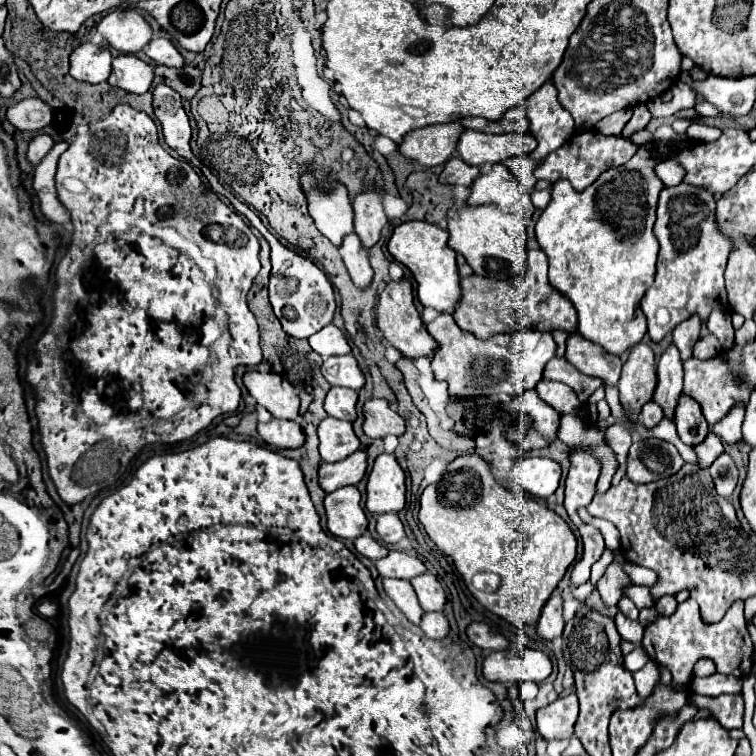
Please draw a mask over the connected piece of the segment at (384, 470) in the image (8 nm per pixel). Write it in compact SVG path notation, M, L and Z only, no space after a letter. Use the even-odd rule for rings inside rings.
M379 454L367 478L367 510L371 514L399 512L405 506L405 472L393 454Z

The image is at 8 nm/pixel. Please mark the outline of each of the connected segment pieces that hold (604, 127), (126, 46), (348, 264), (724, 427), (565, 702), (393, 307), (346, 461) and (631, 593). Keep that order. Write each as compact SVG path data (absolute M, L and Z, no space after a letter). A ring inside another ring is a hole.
M621 110L611 116L605 116L595 128L601 134L621 134L621 128L629 122L629 118L631 118L631 110Z
M113 10L105 14L97 32L111 48L125 54L143 50L145 42L151 40L151 28L137 10Z
M351 232L343 238L339 254L343 258L343 264L349 272L349 276L351 276L353 286L359 290L369 288L369 284L373 280L373 270L369 266L369 254L367 254L367 250L361 248L357 234Z
M737 402L737 406L733 406L733 410L719 422L715 424L711 430L727 444L737 444L741 440L741 424L743 424L743 416L745 416L745 408L741 406L741 402Z
M575 694L557 698L555 702L537 710L537 734L545 740L561 740L573 734L573 724L579 714L579 702Z
M407 280L387 282L385 288L379 292L379 306L377 306L377 328L383 332L383 338L397 348L405 358L431 358L437 352L437 342L427 332L415 304L413 304L413 290Z
M357 450L339 462L323 464L319 468L319 484L325 492L333 492L349 484L355 486L365 476L365 468L367 468L367 456L363 450Z
M631 584L629 588L625 588L625 596L631 598L635 602L637 608L647 608L647 606L653 606L653 598L649 594L649 588L647 586L637 586L637 584Z

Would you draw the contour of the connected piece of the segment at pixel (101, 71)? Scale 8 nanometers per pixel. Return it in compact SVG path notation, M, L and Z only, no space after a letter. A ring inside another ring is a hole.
M85 42L77 46L69 56L69 76L87 84L105 82L111 68L111 52L103 46L93 46Z

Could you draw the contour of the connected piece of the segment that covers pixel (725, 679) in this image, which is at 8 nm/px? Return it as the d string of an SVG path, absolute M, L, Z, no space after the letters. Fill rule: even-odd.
M711 674L707 678L694 677L691 682L694 694L716 697L725 694L736 695L741 692L741 678L727 674Z

